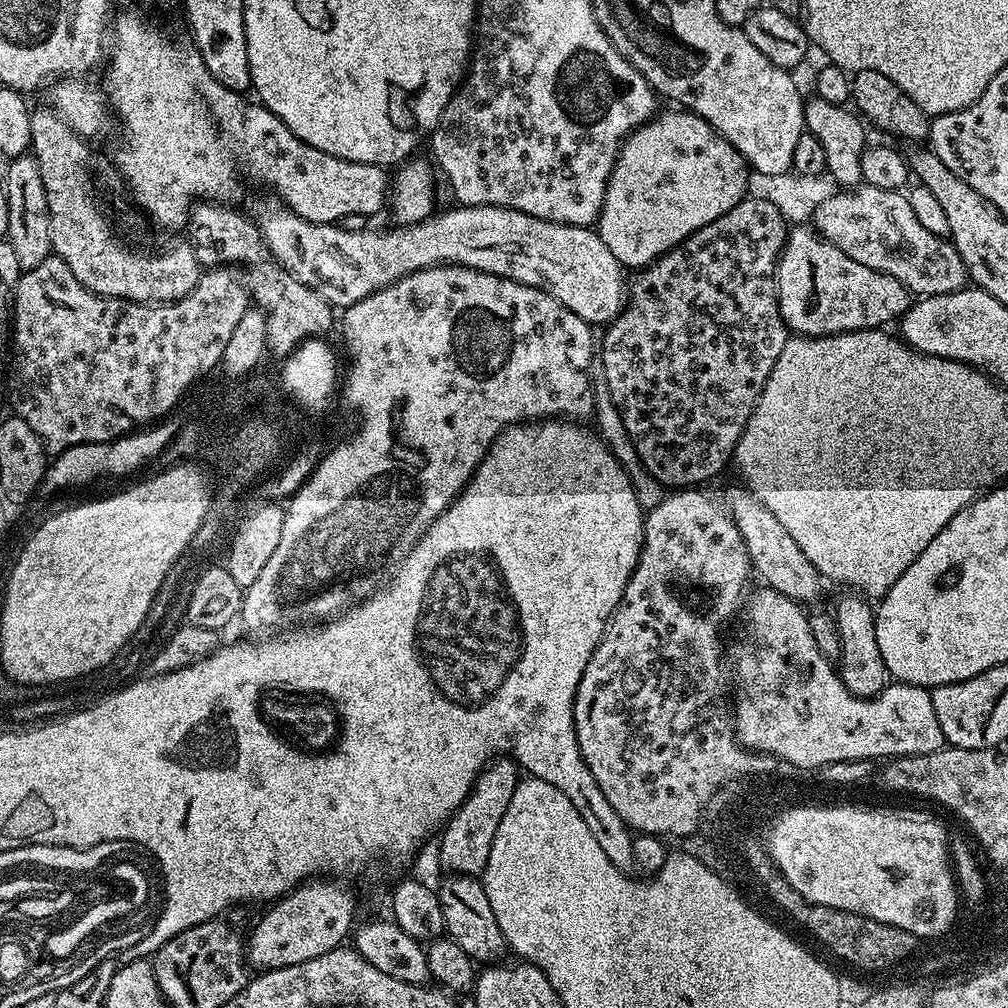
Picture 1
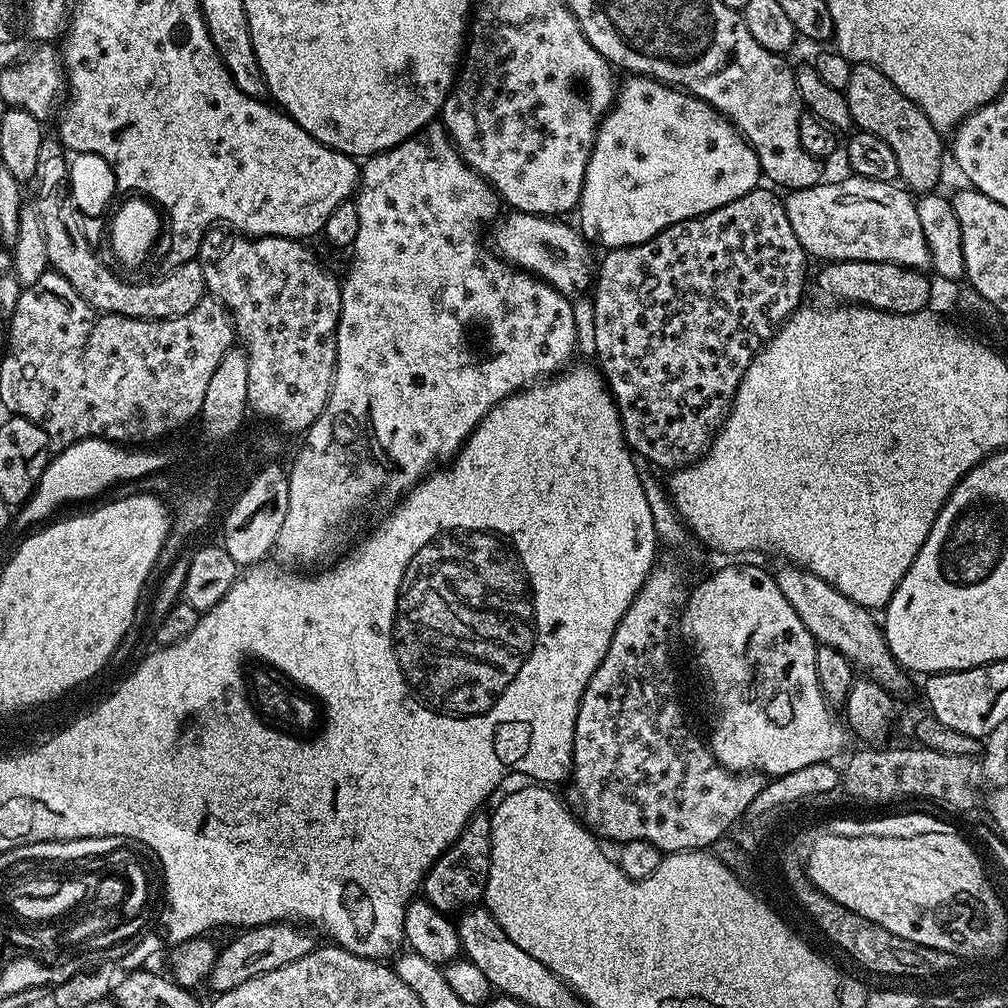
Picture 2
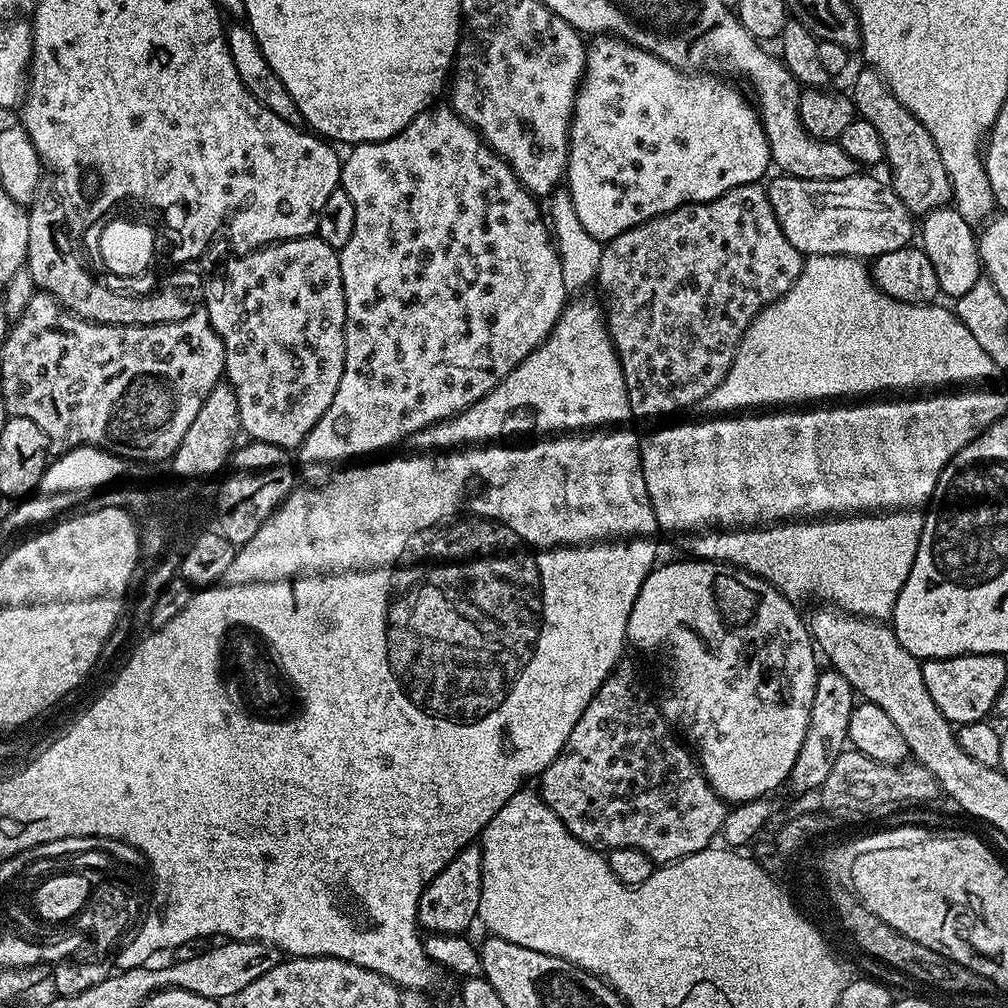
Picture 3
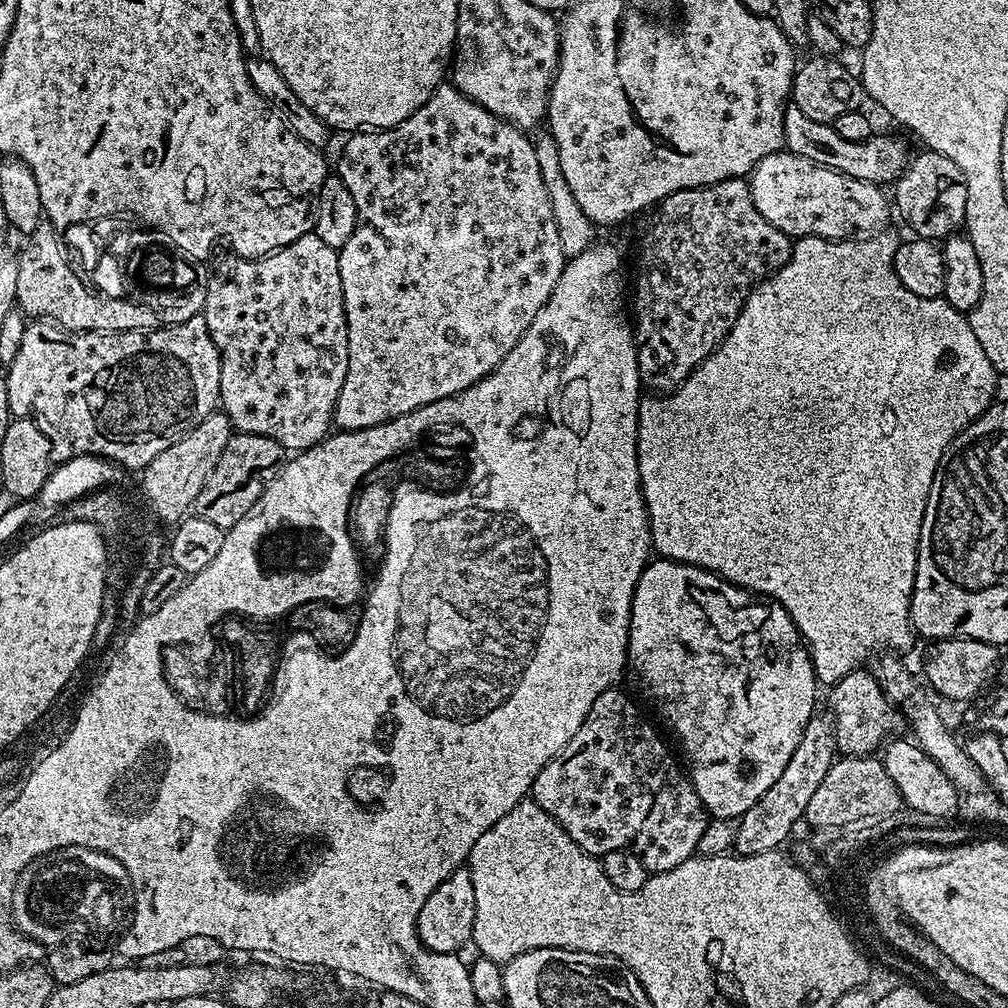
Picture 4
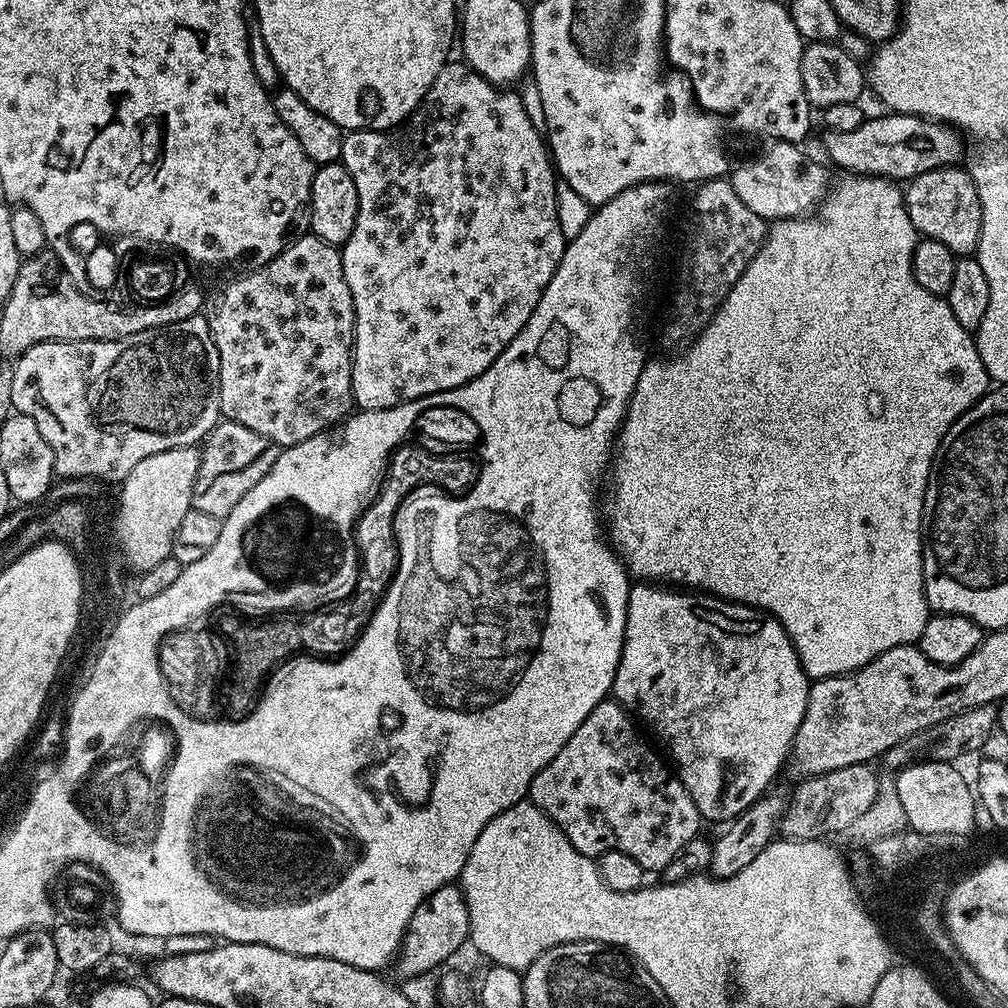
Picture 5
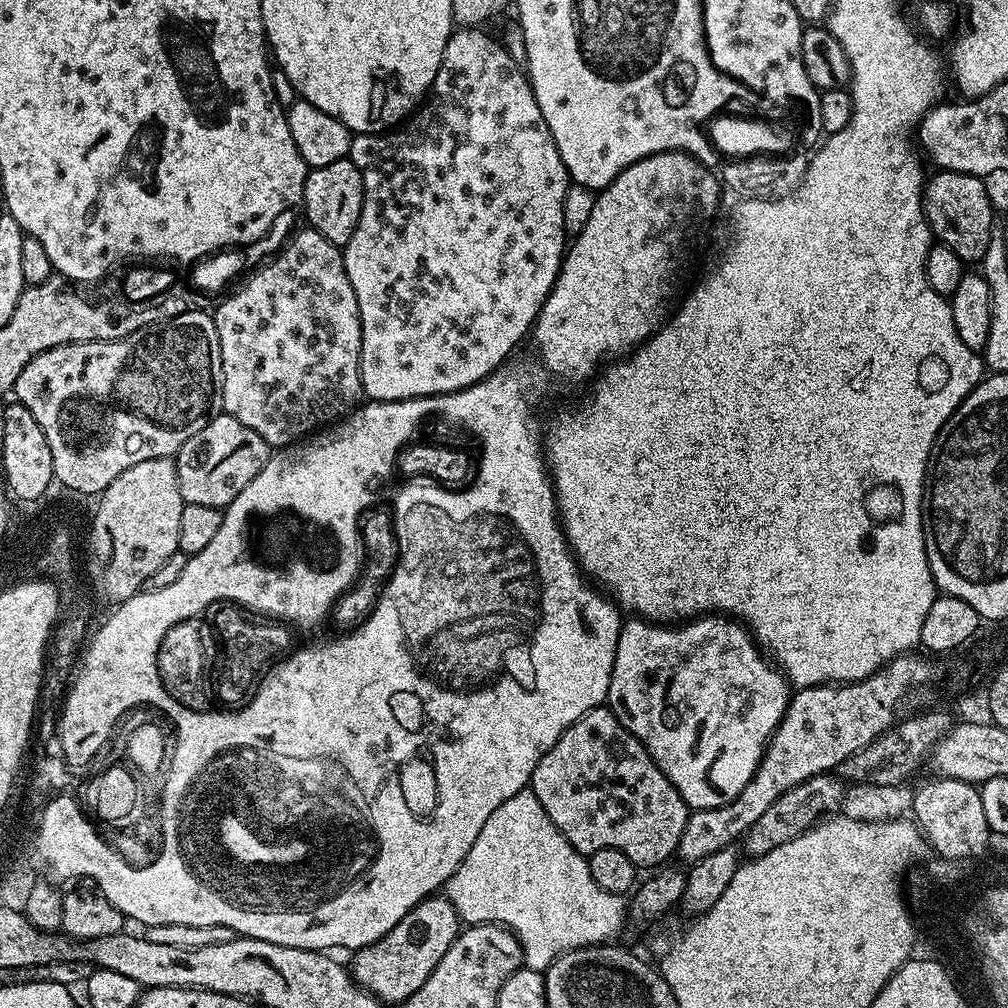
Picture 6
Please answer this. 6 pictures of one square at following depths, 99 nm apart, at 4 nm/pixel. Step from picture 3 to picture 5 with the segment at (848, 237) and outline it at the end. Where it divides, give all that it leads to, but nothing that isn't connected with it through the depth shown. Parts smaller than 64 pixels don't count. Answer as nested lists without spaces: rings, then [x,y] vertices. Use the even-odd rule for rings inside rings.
[[[776,142],[768,147],[772,148],[766,149],[757,160],[752,160],[749,164],[740,164],[737,168],[735,165],[731,169],[730,179],[734,186],[734,194],[738,194],[738,198],[742,198],[742,202],[746,202],[746,206],[750,206],[750,210],[754,210],[754,214],[761,216],[765,222],[795,220],[807,217],[811,213],[808,211],[812,207],[813,211],[830,191],[830,180],[828,184],[827,170],[818,161],[811,160],[803,152],[803,147],[783,142]]]

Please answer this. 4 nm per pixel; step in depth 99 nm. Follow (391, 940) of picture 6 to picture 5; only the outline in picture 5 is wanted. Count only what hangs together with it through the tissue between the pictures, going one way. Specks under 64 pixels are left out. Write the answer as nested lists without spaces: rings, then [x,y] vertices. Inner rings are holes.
[[[455,883],[444,884],[430,898],[414,910],[414,918],[410,918],[404,941],[396,953],[394,969],[400,976],[420,976],[423,972],[432,972],[439,964],[444,964],[463,944],[469,943],[468,907],[464,891]]]

